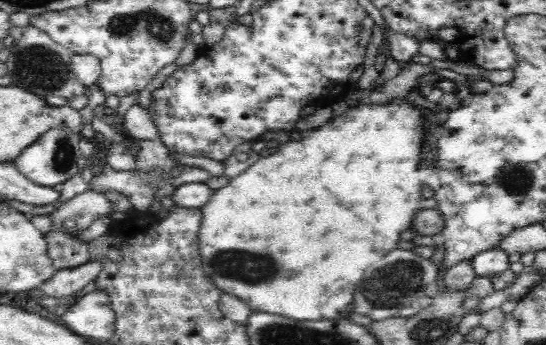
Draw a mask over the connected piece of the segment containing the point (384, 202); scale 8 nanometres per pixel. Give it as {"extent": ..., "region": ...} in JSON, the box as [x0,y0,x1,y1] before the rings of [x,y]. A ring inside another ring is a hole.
{"extent":[199,100,425,322],"region":[[[391,100],[389,105],[385,105],[385,102],[365,103],[357,106],[357,109],[349,107],[349,109],[342,114],[341,117],[335,117],[335,119],[331,118],[331,121],[329,121],[327,125],[323,125],[323,127],[315,129],[315,131],[313,131],[309,137],[305,137],[305,139],[301,139],[301,141],[289,141],[289,143],[281,145],[281,147],[279,147],[279,151],[277,151],[275,155],[269,155],[269,157],[265,157],[265,159],[261,159],[260,157],[257,158],[255,165],[249,166],[238,176],[231,178],[225,187],[214,190],[213,195],[209,198],[209,201],[200,209],[203,212],[203,215],[201,216],[200,221],[199,250],[200,258],[203,260],[204,274],[207,275],[208,278],[220,288],[222,293],[227,292],[243,299],[253,312],[265,312],[275,315],[282,315],[283,317],[289,319],[296,319],[297,322],[320,322],[320,320],[347,318],[348,315],[353,312],[353,292],[355,285],[357,285],[357,279],[361,279],[361,277],[363,277],[365,267],[369,267],[371,263],[379,261],[381,257],[385,257],[389,251],[396,248],[397,243],[400,241],[399,235],[411,227],[412,219],[415,217],[415,211],[419,209],[419,201],[421,201],[421,199],[419,199],[419,185],[421,185],[421,179],[419,179],[419,163],[421,163],[421,149],[423,149],[421,145],[423,145],[423,137],[425,137],[425,117],[423,117],[423,113],[421,113],[421,111],[419,111],[419,109],[417,109],[413,103],[407,103],[407,101],[395,101],[395,103],[393,103],[393,100]],[[407,211],[409,211],[409,213],[413,211],[413,213],[411,213],[413,217],[387,217],[387,213],[391,213],[391,215],[399,215],[399,213],[401,213],[401,215],[403,215],[403,213],[407,213]]]}

